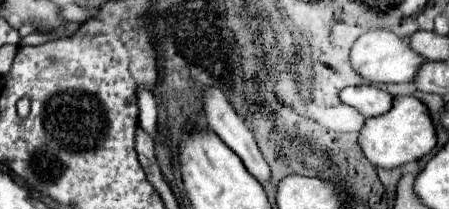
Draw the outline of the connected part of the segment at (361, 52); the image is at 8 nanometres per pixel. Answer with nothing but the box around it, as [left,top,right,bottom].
[350,30,424,84]

